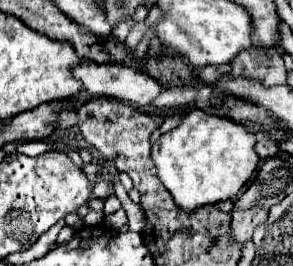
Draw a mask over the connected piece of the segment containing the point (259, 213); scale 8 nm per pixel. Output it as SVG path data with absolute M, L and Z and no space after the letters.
M250 208L250 210L242 210L242 212L234 212L230 226L232 226L232 236L240 248L246 246L246 242L252 238L254 230L258 226L262 226L266 216L268 216L268 212L264 208Z

